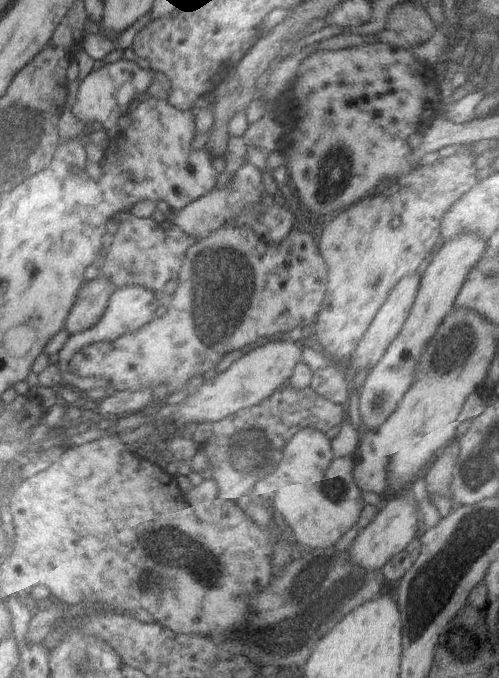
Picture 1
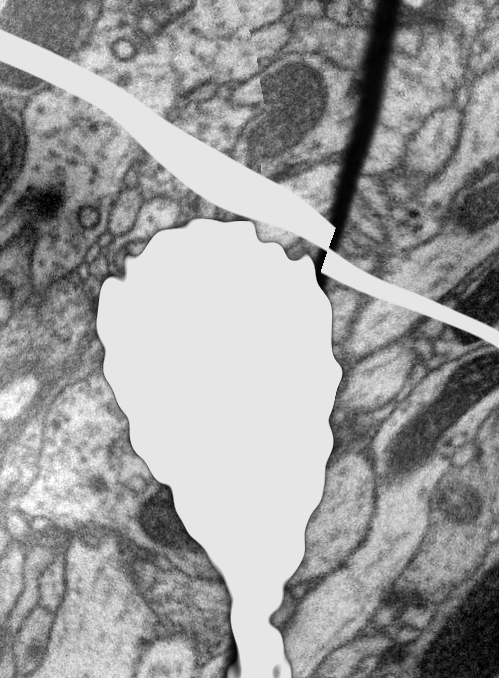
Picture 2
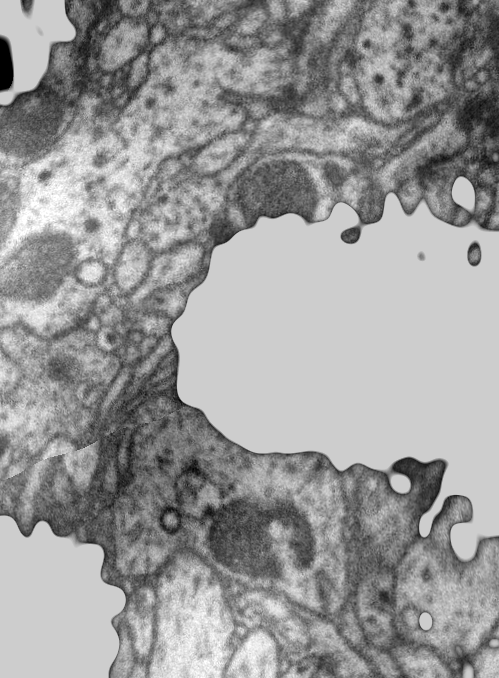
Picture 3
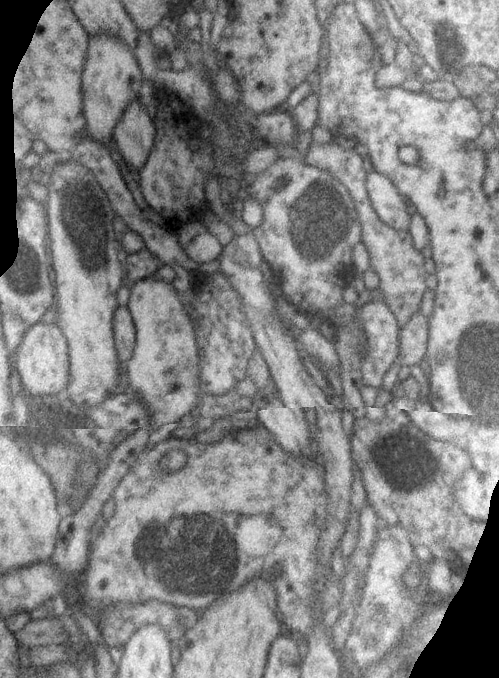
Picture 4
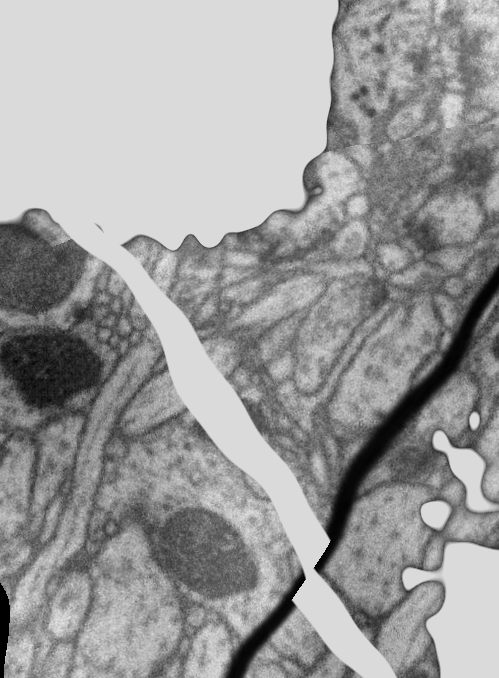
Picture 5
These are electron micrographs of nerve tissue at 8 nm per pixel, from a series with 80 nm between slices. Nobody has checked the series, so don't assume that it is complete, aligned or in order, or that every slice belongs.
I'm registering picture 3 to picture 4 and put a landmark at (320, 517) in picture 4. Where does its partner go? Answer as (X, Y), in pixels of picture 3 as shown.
(147, 455)

